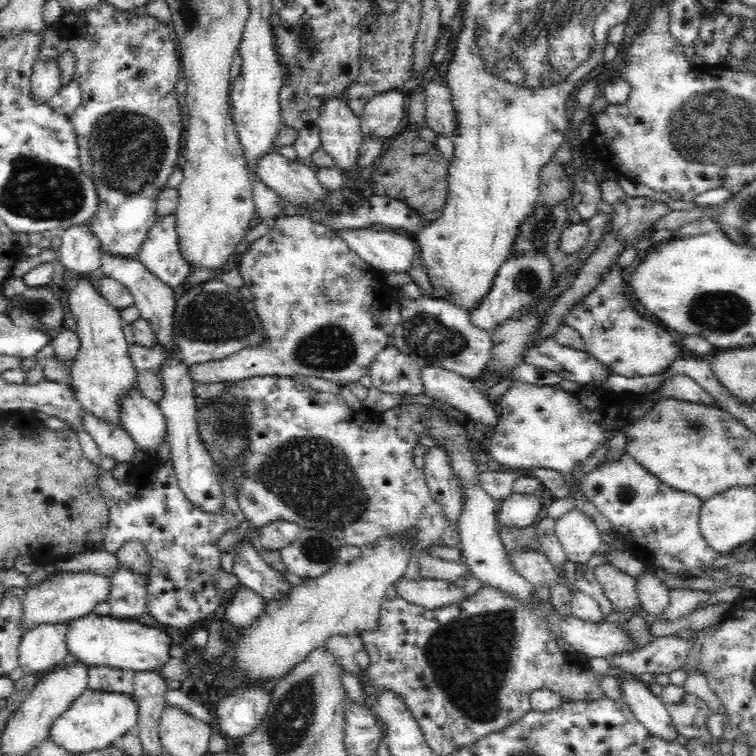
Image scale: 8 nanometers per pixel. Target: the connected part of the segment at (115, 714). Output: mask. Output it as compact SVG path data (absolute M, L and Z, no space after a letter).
M87 689L53 720L48 742L68 751L70 755L83 755L113 746L126 732L137 726L137 706L126 694L103 694Z

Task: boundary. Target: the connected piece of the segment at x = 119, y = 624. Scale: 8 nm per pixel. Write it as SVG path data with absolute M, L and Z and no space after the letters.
M93 611L86 616L70 620L64 632L64 644L70 662L86 667L106 666L118 670L133 670L135 673L158 671L171 657L169 651L173 641L166 630L143 625L136 620L118 619L114 616L101 616Z

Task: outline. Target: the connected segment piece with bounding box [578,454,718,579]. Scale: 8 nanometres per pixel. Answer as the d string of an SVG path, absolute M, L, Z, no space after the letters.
M628 454L610 464L600 464L600 466L598 464L590 474L584 474L580 478L578 486L586 500L592 502L598 508L598 512L610 520L625 549L634 558L638 558L644 566L663 569L666 573L680 576L682 579L692 579L702 575L708 577L713 571L709 567L718 554L702 537L699 518L703 500L699 496L680 492L660 483L656 476L645 470L633 456Z

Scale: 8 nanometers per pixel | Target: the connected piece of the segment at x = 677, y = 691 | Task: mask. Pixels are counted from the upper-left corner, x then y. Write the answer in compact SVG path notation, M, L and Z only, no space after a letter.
M671 683L663 686L659 698L680 736L710 746L713 736L707 727L707 720L712 712L701 698L688 693L684 686L680 688Z

